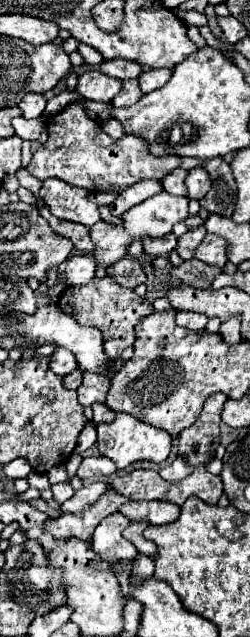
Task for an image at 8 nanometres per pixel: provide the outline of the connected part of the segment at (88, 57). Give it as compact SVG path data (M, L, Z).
M80 44L78 46L78 52L84 56L84 60L86 60L86 64L102 64L104 62L104 58L102 58L102 54L98 52L98 50L94 50L92 46L88 46L88 44Z

